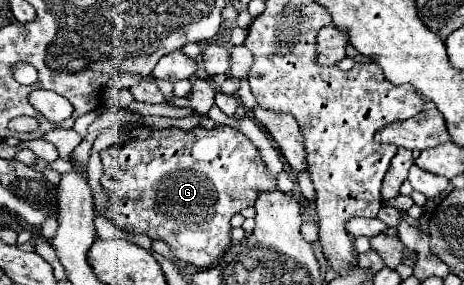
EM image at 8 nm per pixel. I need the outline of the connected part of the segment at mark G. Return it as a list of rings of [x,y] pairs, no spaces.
[[[198,126],[184,132],[180,128],[154,130],[146,140],[128,140],[120,146],[100,152],[104,174],[100,184],[108,196],[108,204],[100,210],[116,228],[132,234],[146,234],[164,240],[172,254],[196,268],[210,268],[230,246],[230,218],[252,206],[258,190],[274,190],[276,176],[270,176],[256,146],[230,126],[210,130]]]

